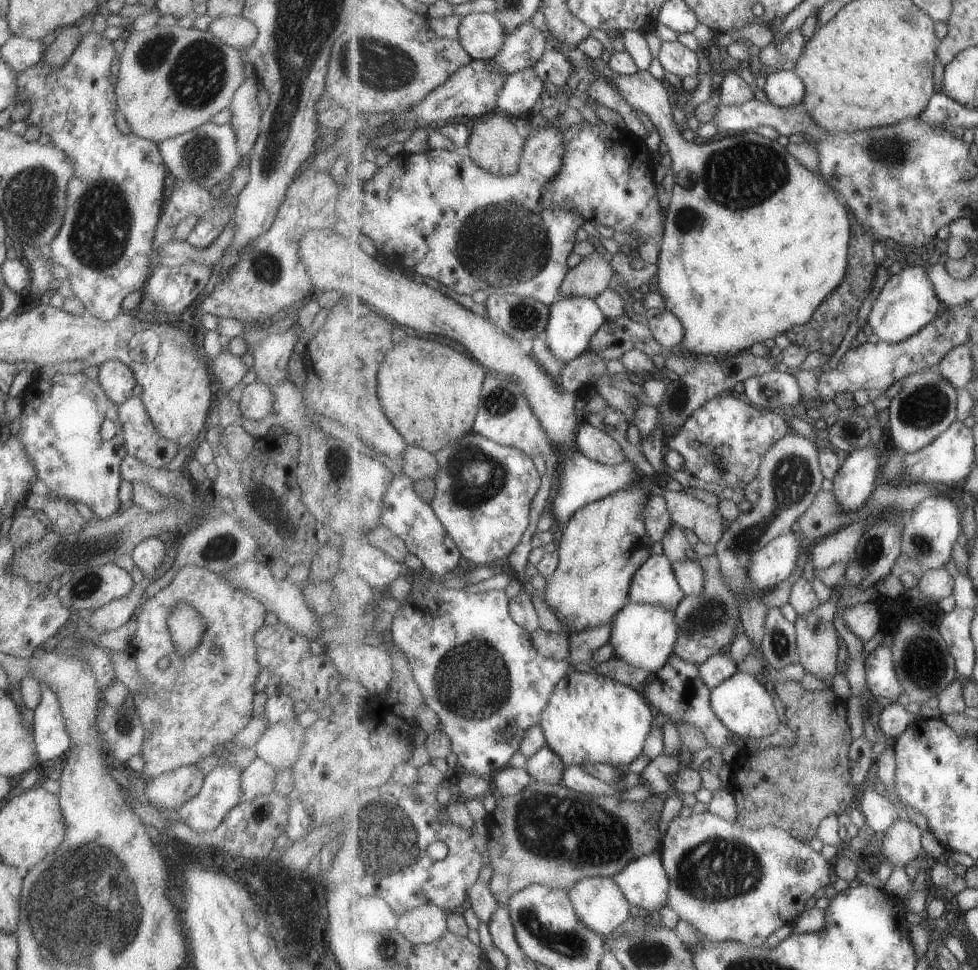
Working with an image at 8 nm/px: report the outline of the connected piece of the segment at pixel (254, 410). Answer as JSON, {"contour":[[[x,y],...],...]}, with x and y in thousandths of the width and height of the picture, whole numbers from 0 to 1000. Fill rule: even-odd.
{"contour":[[[265,391],[244,403],[243,409],[247,432],[258,433],[258,435],[270,433],[280,419],[280,406],[276,398]]]}

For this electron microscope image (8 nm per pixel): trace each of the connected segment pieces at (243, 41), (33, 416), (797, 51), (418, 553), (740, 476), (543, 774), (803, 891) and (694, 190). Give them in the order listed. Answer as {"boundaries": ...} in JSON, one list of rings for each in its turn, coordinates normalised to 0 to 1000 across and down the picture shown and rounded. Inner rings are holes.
{"boundaries":[[[[247,15],[219,19],[213,32],[227,44],[249,53],[258,48],[265,37],[263,28]]],[[[57,385],[40,390],[37,402],[37,406],[21,409],[24,427],[18,454],[22,456],[39,495],[49,501],[52,511],[88,520],[104,535],[116,532],[128,522],[123,520],[121,504],[125,499],[123,480],[130,470],[120,418],[110,411],[100,392],[93,392],[85,385]],[[108,433],[119,438],[119,449],[112,454],[104,452],[104,437]]],[[[815,30],[800,44],[788,44],[779,52],[774,67],[787,68],[793,70],[793,73],[814,73],[825,45],[826,42],[822,39],[820,31]]],[[[417,489],[404,492],[394,512],[390,541],[399,544],[417,561],[430,587],[449,596],[454,596],[458,590],[471,584],[470,579],[475,574],[455,540],[448,533],[447,527],[441,520],[434,518],[423,498],[424,496]]],[[[754,406],[731,409],[719,421],[716,421],[695,445],[681,451],[680,463],[686,462],[693,465],[699,471],[700,479],[694,487],[680,480],[677,493],[688,493],[701,504],[724,506],[733,510],[736,515],[745,514],[755,520],[761,518],[761,515],[763,516],[763,501],[774,496],[783,468],[797,455],[810,447],[810,440],[804,435],[804,431],[800,427],[787,422],[779,423],[769,415],[763,416],[763,414],[754,410]]],[[[558,767],[548,779],[540,785],[540,796],[545,803],[556,804],[562,808],[575,808],[577,806],[577,796],[579,788],[577,781],[562,769]]],[[[725,835],[711,838],[703,842],[692,841],[684,851],[680,865],[677,867],[678,889],[687,909],[686,932],[684,933],[694,944],[695,948],[699,947],[706,954],[709,954],[718,967],[731,971],[741,971],[744,969],[761,971],[767,976],[779,976],[784,974],[785,967],[801,955],[810,955],[817,945],[825,938],[828,926],[838,918],[846,914],[851,909],[851,893],[843,885],[843,880],[834,878],[824,867],[813,864],[803,855],[789,852],[779,852],[778,854],[765,855],[758,852],[755,847],[739,843]]],[[[553,13],[547,18],[548,23],[551,25],[553,32],[555,32],[561,40],[563,49],[575,52],[585,65],[597,76],[602,71],[608,69],[613,73],[613,79],[623,80],[630,87],[633,95],[642,103],[642,106],[650,114],[658,115],[667,122],[669,129],[673,133],[673,144],[677,144],[685,154],[686,162],[688,163],[688,174],[690,181],[693,185],[686,211],[683,214],[682,221],[682,241],[679,248],[678,260],[676,261],[676,269],[674,272],[674,280],[671,287],[674,294],[674,302],[680,309],[680,316],[685,320],[691,327],[694,327],[701,338],[700,351],[698,352],[699,358],[702,362],[708,362],[716,366],[729,366],[733,370],[744,370],[746,368],[756,367],[759,363],[769,360],[769,357],[781,355],[788,349],[793,349],[798,344],[806,343],[809,339],[817,335],[826,334],[832,324],[835,324],[836,318],[845,311],[855,299],[865,290],[865,282],[867,282],[867,274],[869,274],[869,249],[871,249],[871,223],[874,218],[863,206],[853,190],[848,188],[847,184],[834,179],[832,175],[828,175],[824,169],[819,169],[814,161],[806,157],[798,146],[781,142],[779,138],[772,136],[759,136],[758,139],[748,139],[746,141],[734,144],[733,146],[724,146],[722,148],[710,148],[703,146],[696,135],[696,130],[689,124],[688,118],[692,109],[685,107],[685,95],[679,89],[678,82],[673,82],[665,72],[653,73],[648,77],[632,77],[623,64],[616,62],[609,63],[600,57],[597,57],[591,48],[579,48],[576,44],[570,41],[570,38],[562,32],[559,27],[557,18]]]]}

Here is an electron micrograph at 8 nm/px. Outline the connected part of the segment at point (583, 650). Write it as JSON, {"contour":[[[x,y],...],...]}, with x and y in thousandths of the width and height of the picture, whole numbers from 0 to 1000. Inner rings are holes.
{"contour":[[[626,641],[615,647],[602,648],[589,657],[585,657],[584,676],[580,685],[586,687],[607,678],[609,673],[625,663],[628,645]]]}

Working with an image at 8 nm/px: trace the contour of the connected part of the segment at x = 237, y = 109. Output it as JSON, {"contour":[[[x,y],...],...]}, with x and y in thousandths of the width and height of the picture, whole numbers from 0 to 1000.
{"contour":[[[263,79],[252,80],[232,110],[237,118],[235,130],[241,138],[241,151],[247,161],[258,157],[266,137],[269,113],[264,106],[264,87]]]}

